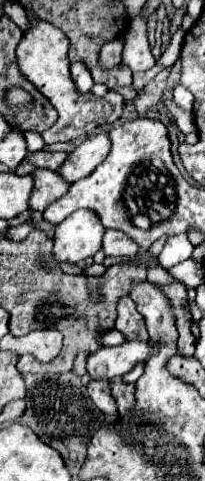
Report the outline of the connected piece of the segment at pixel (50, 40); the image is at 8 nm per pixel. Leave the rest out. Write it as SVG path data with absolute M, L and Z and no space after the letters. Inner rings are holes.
M29 16L29 20L31 20L31 30L27 30L23 34L23 40L17 46L19 68L31 80L31 84L41 94L47 96L47 100L59 112L57 122L41 134L45 144L69 142L73 138L89 134L93 128L97 128L103 122L111 124L111 122L119 120L121 108L123 108L123 96L113 92L113 104L111 104L107 98L97 98L91 92L87 92L87 94L77 92L77 86L69 74L69 56L67 56L69 40L67 40L67 36L59 28L55 28L53 24L37 20L35 16Z

